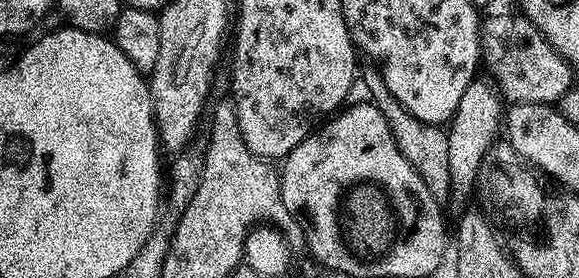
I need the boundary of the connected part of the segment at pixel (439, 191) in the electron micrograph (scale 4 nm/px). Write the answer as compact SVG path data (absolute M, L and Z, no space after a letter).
M370 59L364 60L364 62L359 67L359 78L365 82L371 92L371 103L381 111L386 122L389 123L398 150L409 159L411 165L421 175L426 189L433 196L434 201L440 207L447 206L446 204L449 199L452 200L453 194L451 191L452 179L449 174L449 143L446 130L437 125L425 124L424 121L409 115L385 86L384 77L380 74L378 65Z

